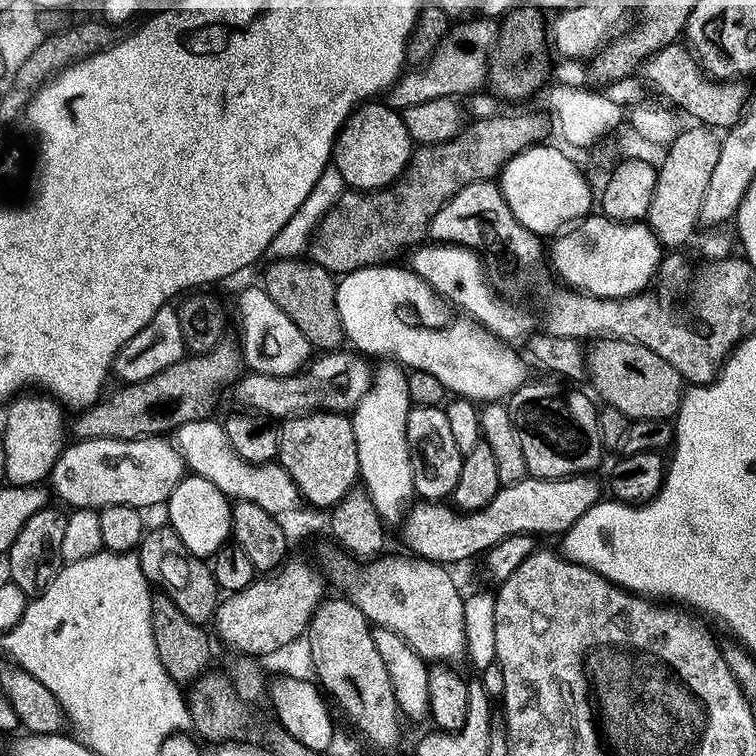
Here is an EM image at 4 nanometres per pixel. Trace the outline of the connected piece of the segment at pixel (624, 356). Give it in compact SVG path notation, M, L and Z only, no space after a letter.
M601 338L587 351L587 373L607 406L620 410L631 421L668 420L679 412L685 383L674 366L649 347L630 340Z

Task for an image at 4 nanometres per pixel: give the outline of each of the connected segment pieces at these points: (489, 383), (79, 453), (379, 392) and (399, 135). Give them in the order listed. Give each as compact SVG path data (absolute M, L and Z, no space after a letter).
M395 263L377 264L375 268L359 268L353 272L345 272L339 277L336 285L337 308L338 315L341 318L341 324L344 327L344 339L355 351L363 354L365 357L384 356L380 358L395 358L405 369L408 370L426 370L430 374L434 374L434 378L438 378L438 382L442 382L442 386L457 397L473 402L500 402L505 398L518 391L520 387L529 379L528 368L522 361L516 357L517 349L512 346L506 346L503 340L493 336L491 332L480 327L475 320L471 318L460 318L464 320L456 320L453 324L444 324L441 328L432 328L432 300L434 301L434 293L426 281L412 271L411 267L395 268Z
M103 436L97 440L76 440L69 443L60 453L58 462L54 462L50 488L55 499L57 496L58 499L65 500L69 509L95 508L99 510L106 506L130 506L147 510L155 504L163 505L185 475L184 459L171 439L142 436L134 440L115 440Z
M384 362L381 368L375 369L372 377L372 388L362 398L362 402L358 402L358 406L353 408L350 417L353 424L354 430L354 441L357 442L357 456L358 466L360 467L359 479L362 481L362 487L367 492L370 499L373 500L374 506L377 508L378 514L385 522L391 522L391 520L399 521L401 517L405 515L406 509L413 503L414 500L414 489L412 486L412 455L410 454L410 446L408 445L408 439L406 438L406 426L408 425L408 413L412 411L414 405L412 399L408 396L408 378L405 369L396 362Z
M365 102L352 109L336 135L331 163L338 168L349 189L373 192L392 184L404 173L413 151L414 143L401 113L384 102Z

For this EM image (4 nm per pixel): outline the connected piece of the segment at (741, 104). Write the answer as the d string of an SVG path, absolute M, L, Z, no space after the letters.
M677 42L658 50L642 65L642 76L645 76L663 99L674 105L685 117L693 116L693 121L699 122L713 130L719 129L719 124L731 126L736 124L745 112L745 105L750 99L750 92L743 88L740 82L717 83L703 68L695 56L683 43Z

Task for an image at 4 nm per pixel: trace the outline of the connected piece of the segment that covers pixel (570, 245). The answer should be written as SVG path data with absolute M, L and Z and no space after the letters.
M589 214L575 226L559 233L550 244L550 264L556 267L569 289L621 300L645 291L660 271L662 245L644 222L612 220L603 214Z

